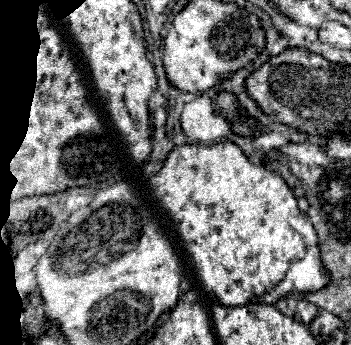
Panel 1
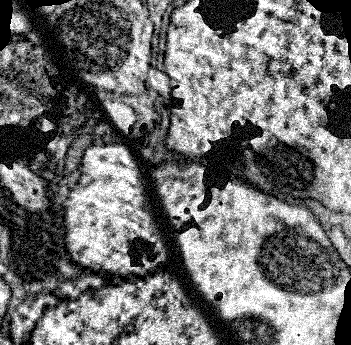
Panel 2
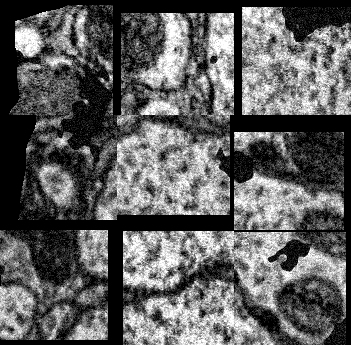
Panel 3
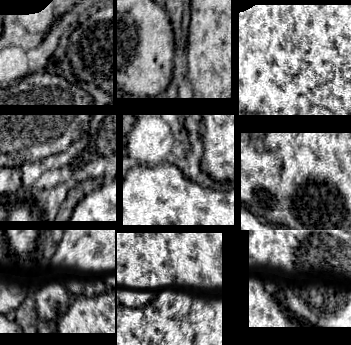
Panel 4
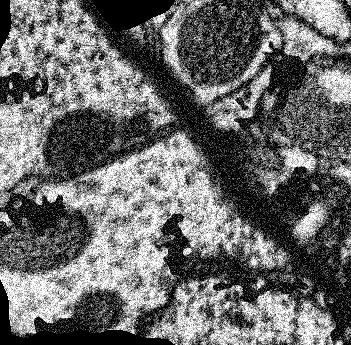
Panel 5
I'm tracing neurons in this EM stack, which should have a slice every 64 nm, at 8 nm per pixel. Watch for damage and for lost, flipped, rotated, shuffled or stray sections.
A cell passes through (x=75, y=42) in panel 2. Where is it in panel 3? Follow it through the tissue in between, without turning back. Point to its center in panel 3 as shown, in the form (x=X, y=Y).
(x=140, y=36)

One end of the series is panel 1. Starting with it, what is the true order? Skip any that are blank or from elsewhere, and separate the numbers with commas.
1, 4, 3, 2, 5

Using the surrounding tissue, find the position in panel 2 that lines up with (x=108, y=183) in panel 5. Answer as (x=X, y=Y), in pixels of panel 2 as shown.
(x=256, y=211)

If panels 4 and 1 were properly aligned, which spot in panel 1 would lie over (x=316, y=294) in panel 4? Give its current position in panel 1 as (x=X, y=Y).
(x=123, y=329)

